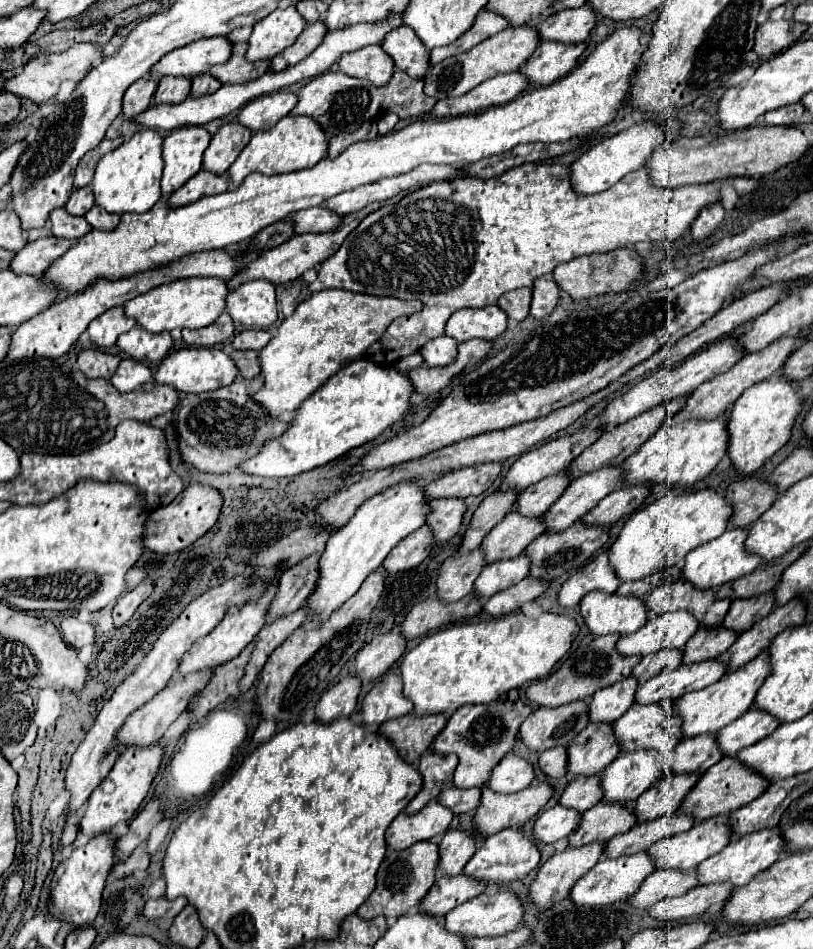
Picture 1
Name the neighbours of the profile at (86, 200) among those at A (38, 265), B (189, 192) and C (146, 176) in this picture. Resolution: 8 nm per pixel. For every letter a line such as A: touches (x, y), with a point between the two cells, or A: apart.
A: apart
B: apart
C: touches (93, 194)

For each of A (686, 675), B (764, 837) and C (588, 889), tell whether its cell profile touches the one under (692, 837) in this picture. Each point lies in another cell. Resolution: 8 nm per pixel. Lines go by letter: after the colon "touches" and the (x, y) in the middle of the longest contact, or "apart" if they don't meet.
A: apart
B: touches (713, 855)
C: touches (651, 859)

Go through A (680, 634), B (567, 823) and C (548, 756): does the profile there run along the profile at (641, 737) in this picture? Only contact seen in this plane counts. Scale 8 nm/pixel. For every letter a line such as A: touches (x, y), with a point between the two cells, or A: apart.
A: apart
B: apart
C: apart

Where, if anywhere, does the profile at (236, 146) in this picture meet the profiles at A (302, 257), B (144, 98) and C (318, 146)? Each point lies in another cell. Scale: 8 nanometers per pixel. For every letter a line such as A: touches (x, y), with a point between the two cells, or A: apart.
A: apart
B: apart
C: touches (239, 154)

